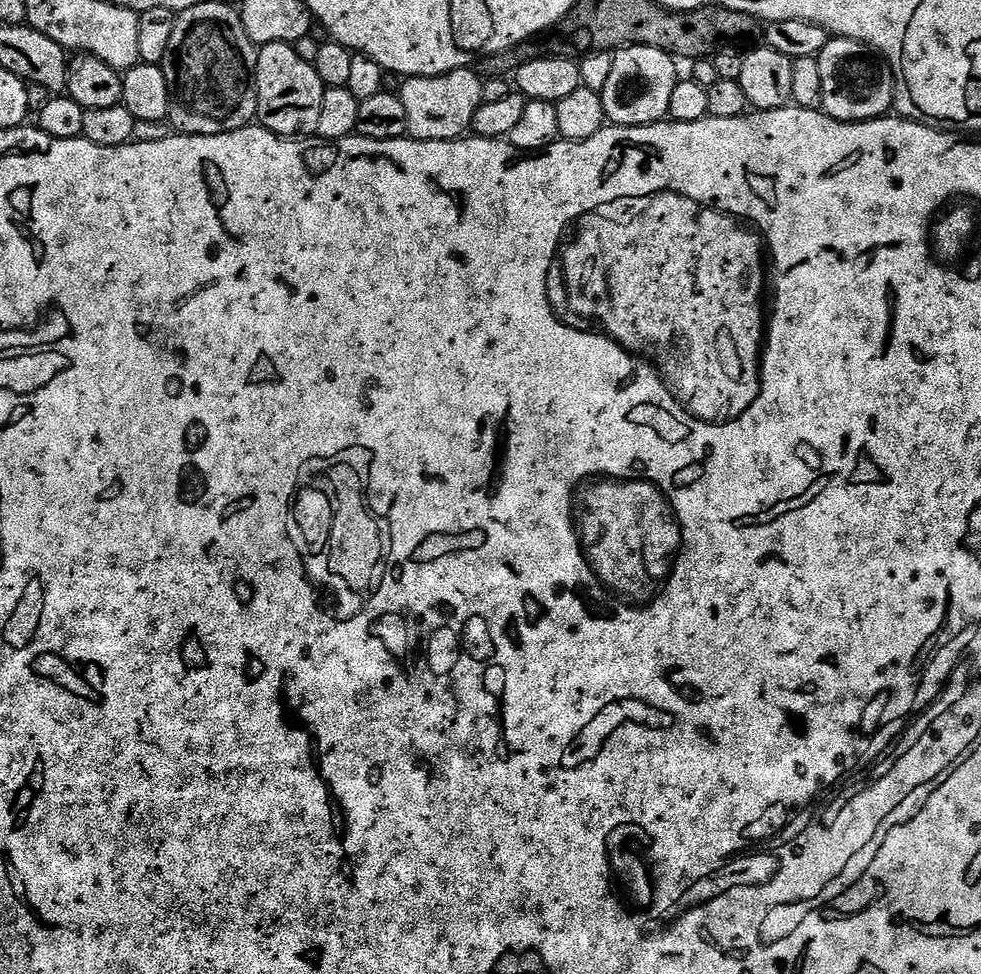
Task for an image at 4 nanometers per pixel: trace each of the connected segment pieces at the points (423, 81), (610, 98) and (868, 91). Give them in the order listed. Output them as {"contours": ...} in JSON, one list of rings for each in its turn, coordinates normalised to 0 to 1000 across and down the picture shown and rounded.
{"contours":[[[[480,69],[468,70],[450,78],[417,81],[406,98],[414,109],[416,140],[425,144],[468,144],[480,132],[483,117],[493,106],[493,82]]],[[[649,43],[633,48],[625,56],[622,80],[619,81],[617,90],[611,94],[616,121],[621,128],[641,131],[655,127],[672,127],[681,119],[683,100],[687,97],[691,81],[691,66],[686,59],[678,55],[676,49],[662,45]]],[[[845,40],[844,46],[836,52],[834,72],[838,76],[838,114],[846,121],[857,123],[859,127],[878,127],[880,123],[896,123],[908,116],[914,102],[913,83],[909,81],[909,71],[900,57],[874,41]]]]}

